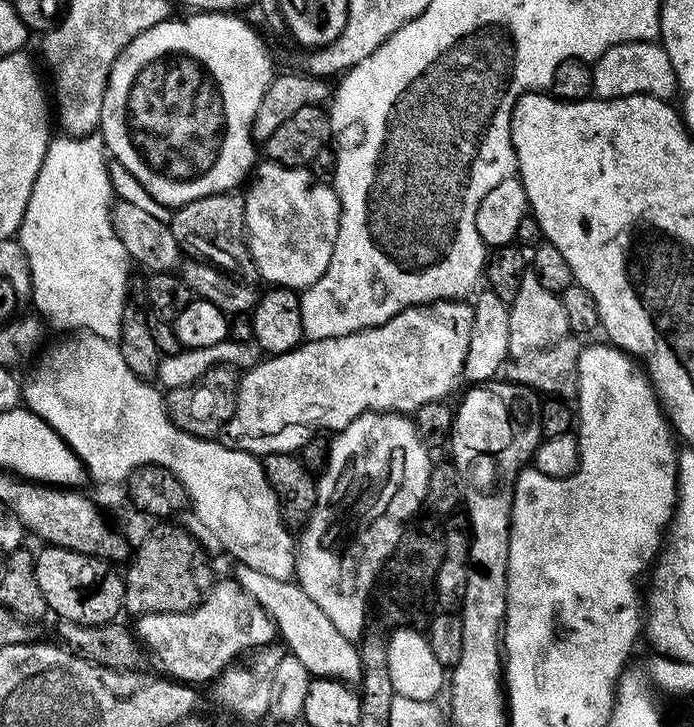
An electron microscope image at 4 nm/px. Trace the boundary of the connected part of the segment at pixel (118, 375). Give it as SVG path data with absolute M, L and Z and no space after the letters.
M92 332L65 336L68 337L58 341L53 348L45 347L39 353L40 361L38 356L31 365L33 368L29 370L28 377L23 377L22 400L28 411L42 417L68 443L70 450L74 450L74 454L84 464L85 473L91 479L93 476L104 484L112 484L115 480L127 481L128 475L135 468L147 464L162 466L173 472L182 486L186 486L191 511L196 511L195 519L205 524L225 549L228 547L236 552L248 552L247 563L254 568L295 569L298 540L295 535L292 537L293 529L280 511L280 499L266 478L263 463L250 452L243 452L215 439L203 440L191 436L174 426L164 408L161 389L147 380L141 380L134 374L134 370L130 370L130 366L126 366L126 358L122 358L119 343L95 336Z

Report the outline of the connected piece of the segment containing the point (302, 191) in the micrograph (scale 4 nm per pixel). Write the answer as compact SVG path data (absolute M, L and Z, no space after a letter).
M260 162L255 165L247 188L248 192L243 193L244 226L259 279L269 280L267 283L272 286L293 290L303 290L318 282L318 278L326 274L326 266L330 266L330 254L334 254L334 242L338 238L340 200L336 197L335 187L315 180L307 167L288 168L284 164Z

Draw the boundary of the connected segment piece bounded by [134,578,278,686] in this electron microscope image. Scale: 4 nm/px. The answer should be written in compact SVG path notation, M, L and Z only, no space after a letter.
M232 578L222 581L221 584L220 581L213 583L208 597L197 608L191 608L188 612L148 612L135 622L134 635L147 651L148 648L152 651L153 658L160 663L159 671L165 677L188 686L201 686L207 680L215 681L233 663L231 660L239 652L256 648L259 644L268 644L278 636L276 621L269 618L261 604Z

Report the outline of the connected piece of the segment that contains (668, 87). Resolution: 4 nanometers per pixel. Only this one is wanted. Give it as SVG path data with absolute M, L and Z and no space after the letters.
M632 40L629 44L615 44L596 59L591 70L592 91L602 100L613 100L619 96L672 98L678 92L674 66L663 46L656 42Z

